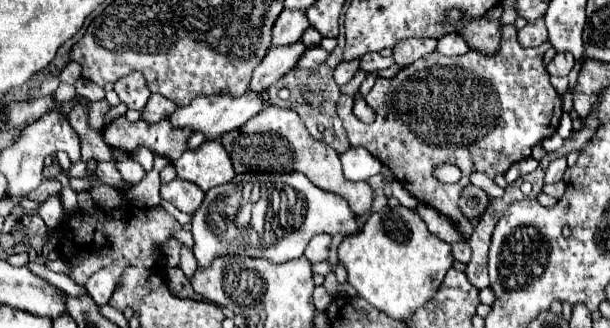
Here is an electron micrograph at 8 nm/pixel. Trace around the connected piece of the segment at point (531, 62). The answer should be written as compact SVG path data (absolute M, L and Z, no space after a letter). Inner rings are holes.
M510 24L502 30L500 50L490 56L478 54L478 50L470 50L464 56L446 58L444 54L438 54L438 50L434 50L432 54L426 54L410 66L402 68L394 78L376 78L374 88L364 98L366 104L374 110L376 120L372 124L364 124L356 116L352 116L348 122L344 122L348 140L352 146L362 146L372 156L376 156L396 174L396 180L414 198L446 216L462 234L462 238L468 240L480 222L480 216L466 218L458 210L460 192L470 184L470 176L474 172L484 172L494 180L498 174L504 174L514 162L530 158L532 148L550 138L558 128L562 116L562 100L552 88L550 76L546 74L546 68L542 64L548 48L548 42L536 48L522 48L516 40L516 26ZM442 164L458 166L462 170L462 180L458 184L440 182L434 176L434 170Z

